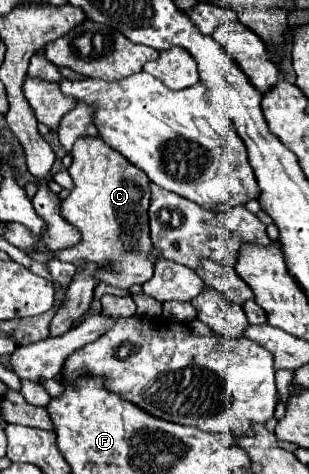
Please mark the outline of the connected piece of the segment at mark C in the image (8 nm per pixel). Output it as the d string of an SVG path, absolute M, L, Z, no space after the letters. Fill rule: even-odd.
M84 137L74 143L70 177L74 179L72 193L62 201L62 217L80 231L80 243L58 251L60 261L74 263L78 269L88 263L98 263L94 277L118 289L144 285L154 273L152 241L148 229L150 179L118 151L108 147L100 137Z

